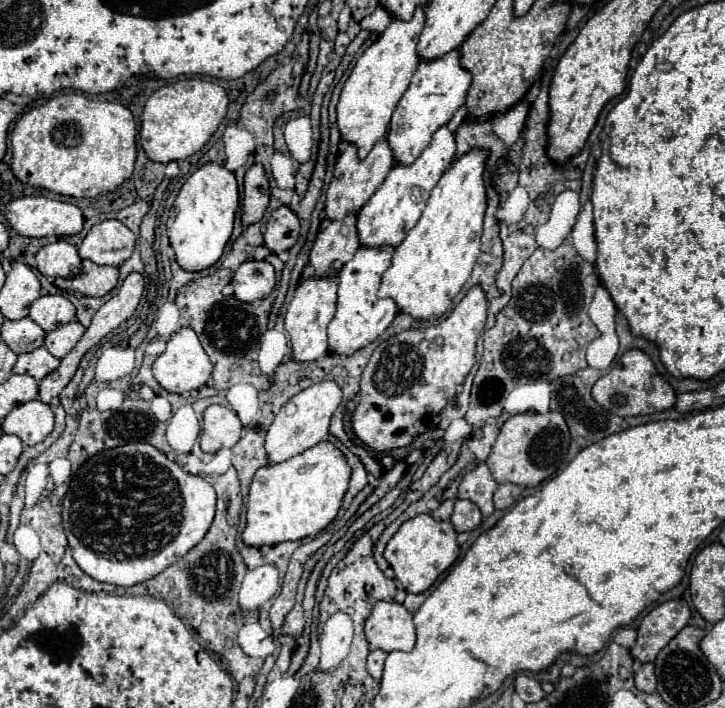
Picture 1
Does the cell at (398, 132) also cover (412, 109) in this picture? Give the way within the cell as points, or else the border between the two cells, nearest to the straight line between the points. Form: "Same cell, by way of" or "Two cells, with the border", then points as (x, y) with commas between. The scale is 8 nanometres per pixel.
Same cell, by way of (406, 121)

